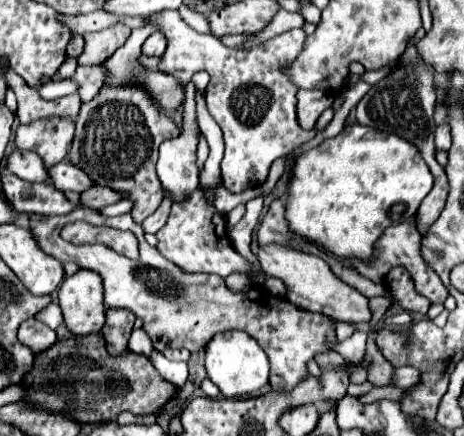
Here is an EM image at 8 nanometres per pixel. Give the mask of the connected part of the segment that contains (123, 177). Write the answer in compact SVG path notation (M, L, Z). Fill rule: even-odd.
M104 85L92 101L82 103L68 157L88 173L96 185L130 191L130 199L136 203L132 217L142 223L162 203L162 187L156 177L158 147L162 141L178 135L180 129L176 123L160 111L160 105L148 97L142 85Z

